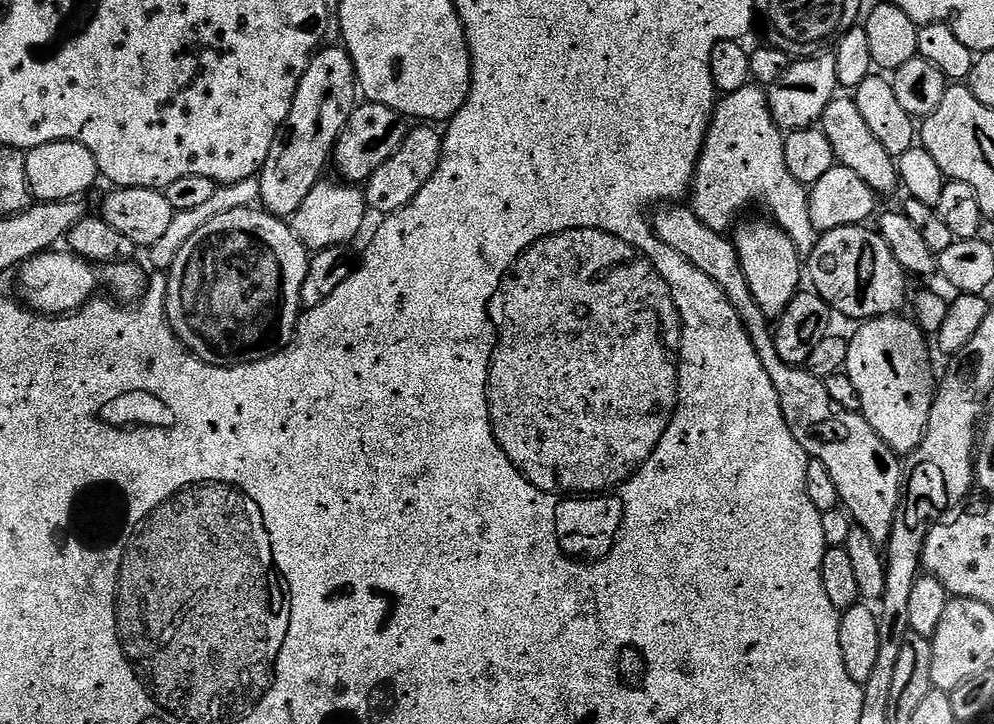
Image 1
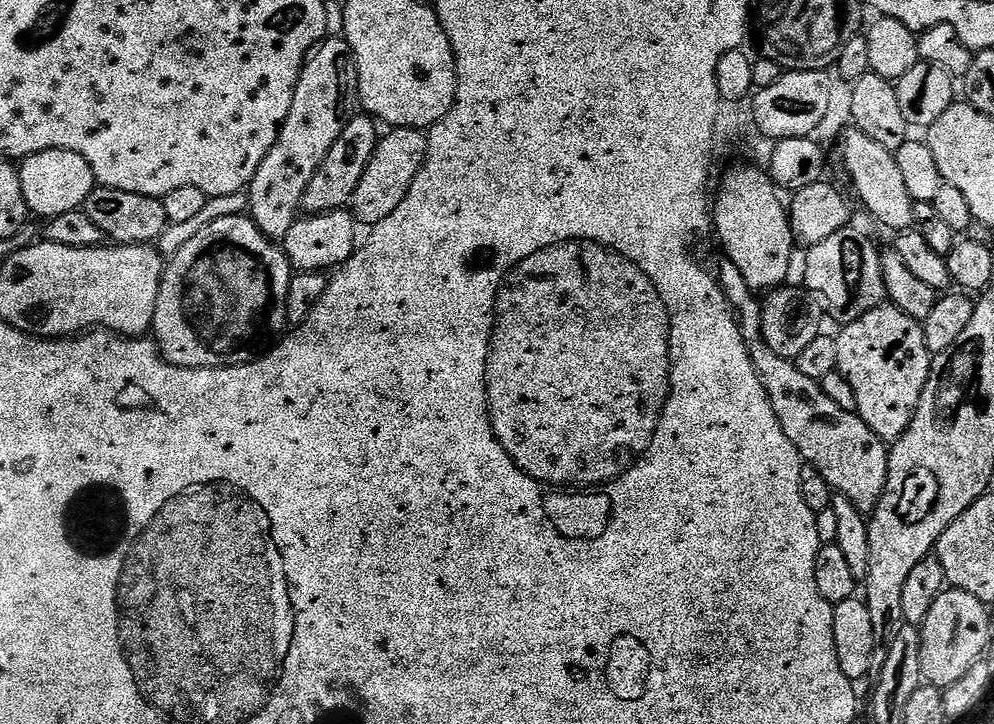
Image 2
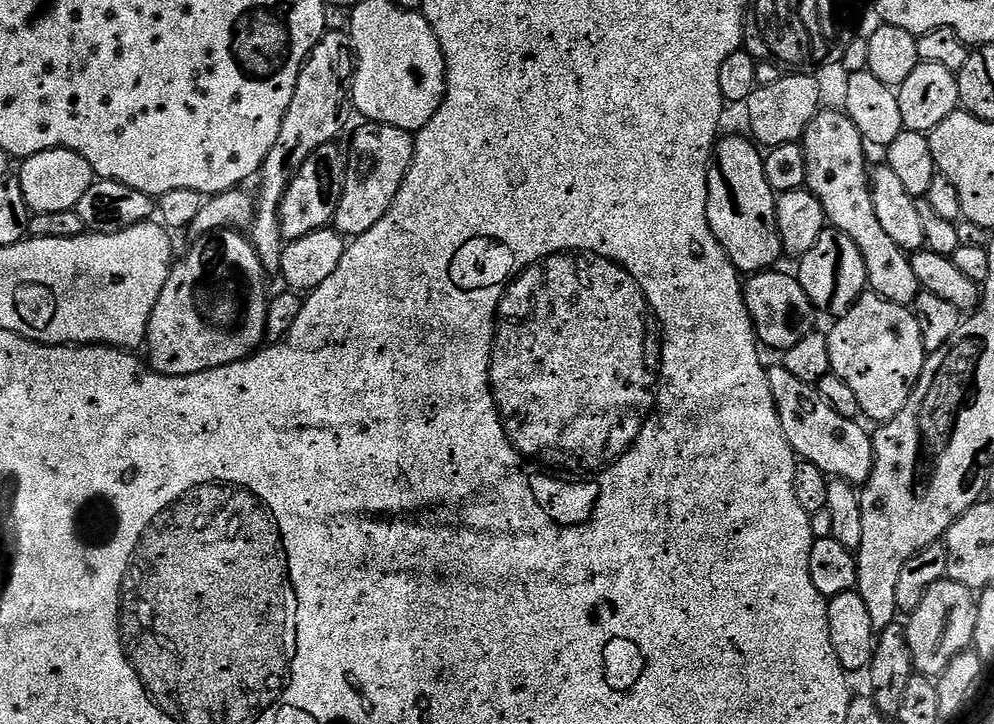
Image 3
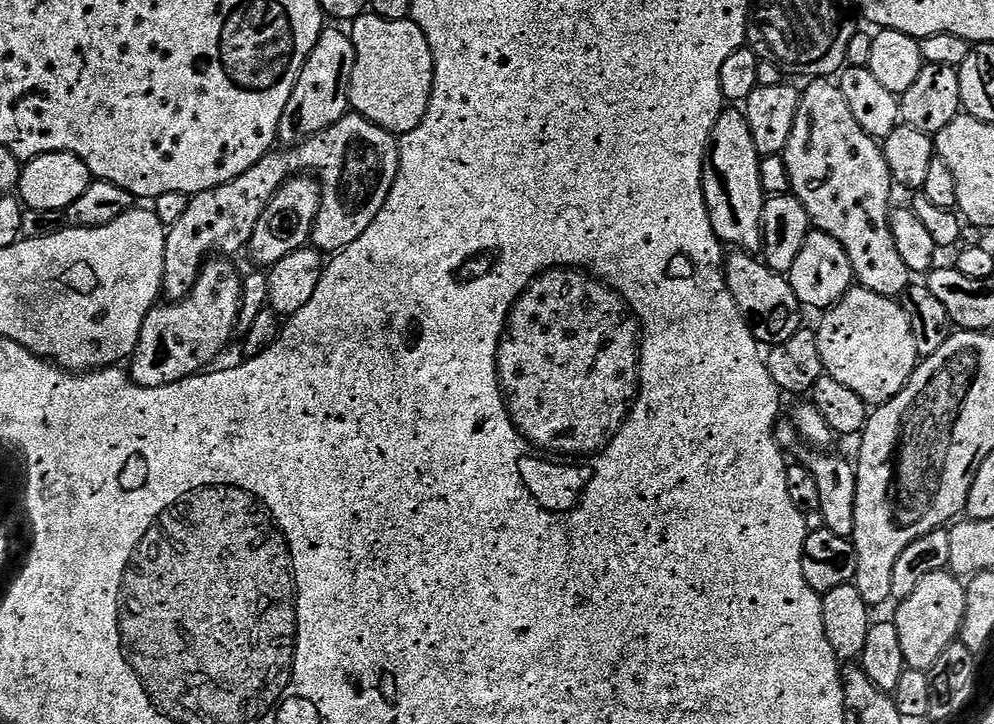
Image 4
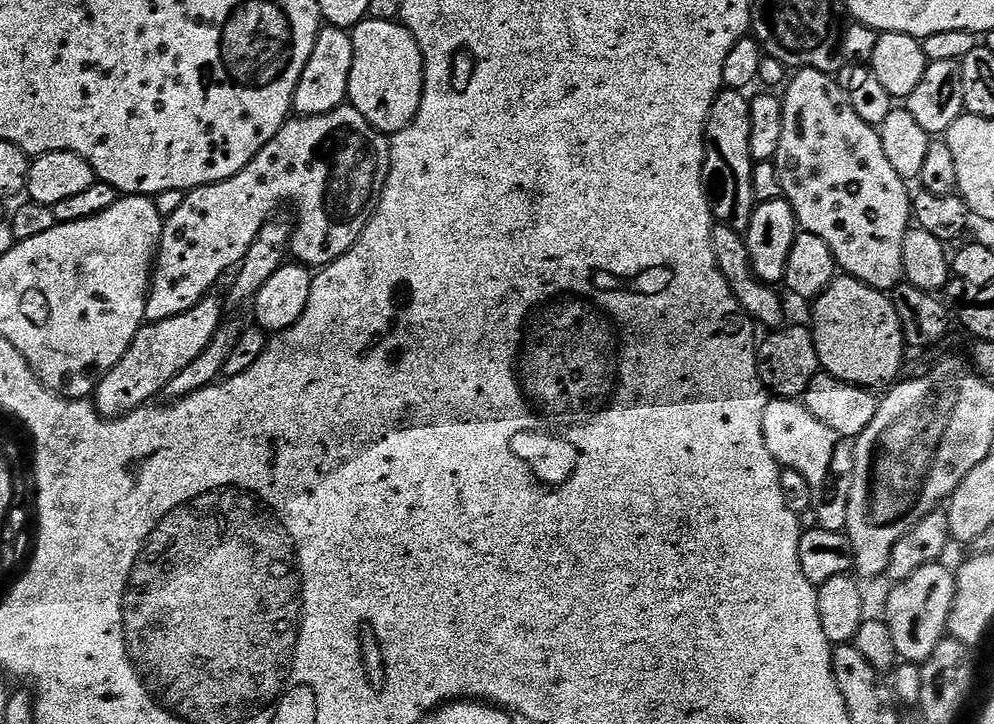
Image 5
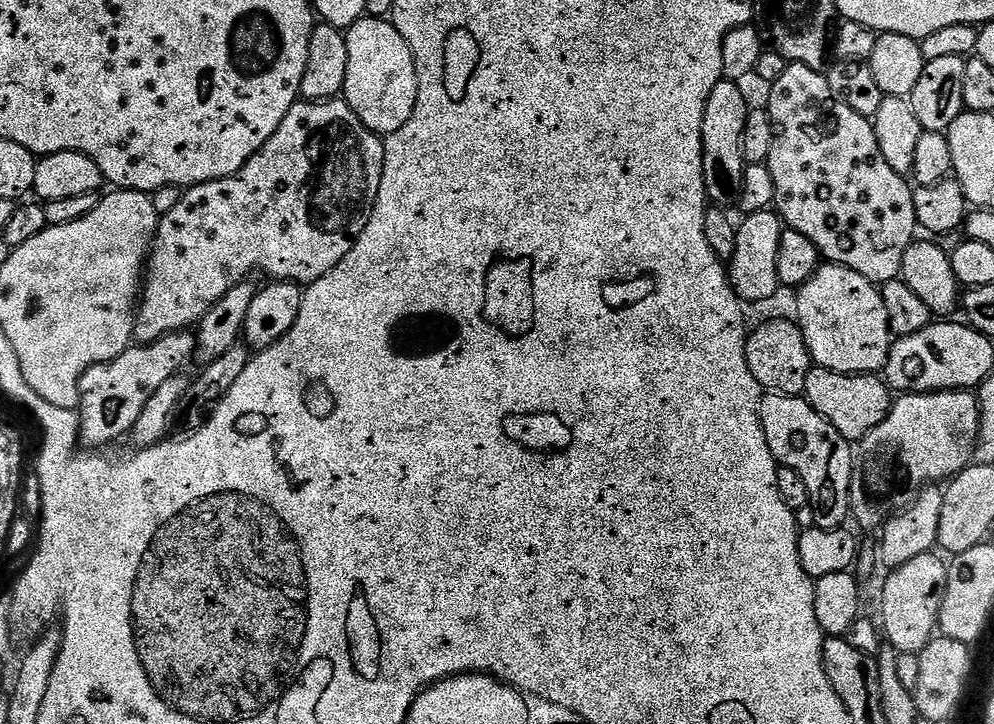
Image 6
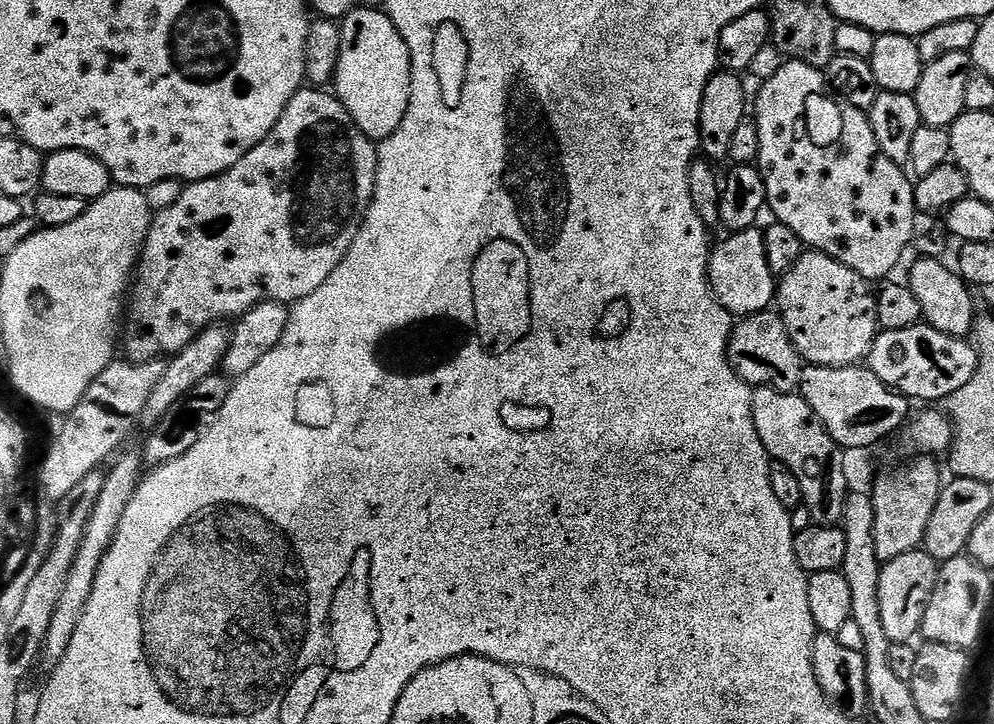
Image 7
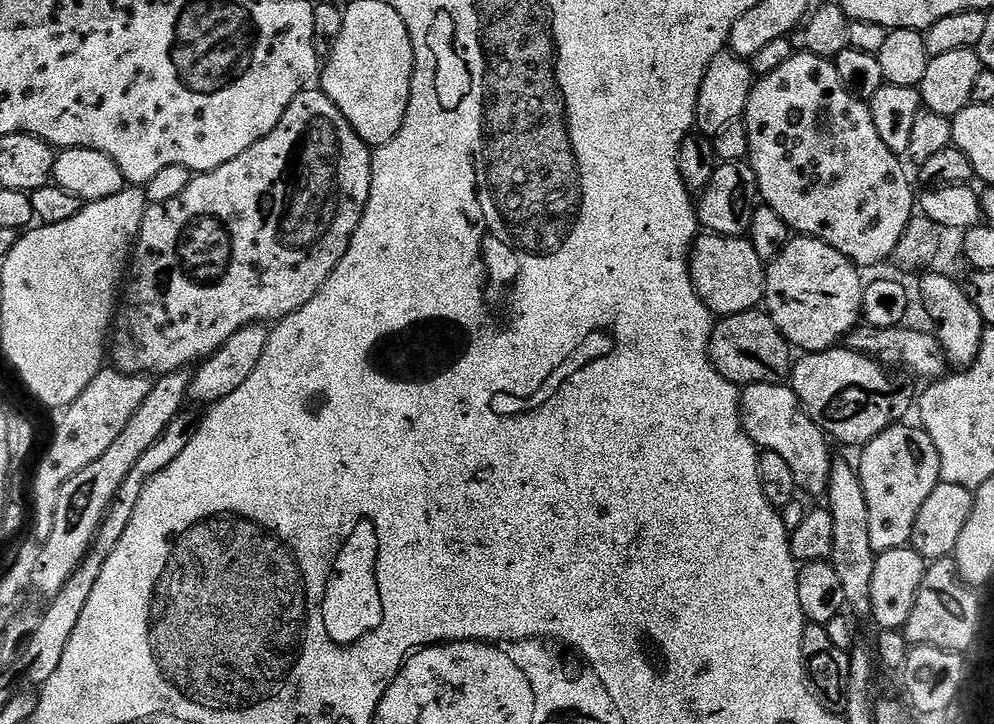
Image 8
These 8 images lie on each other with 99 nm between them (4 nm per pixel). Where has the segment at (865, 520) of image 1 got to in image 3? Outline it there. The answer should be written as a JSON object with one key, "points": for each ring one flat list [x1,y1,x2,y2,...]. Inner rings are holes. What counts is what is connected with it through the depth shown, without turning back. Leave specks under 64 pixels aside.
{"points":[[776,362,768,368,770,394,774,394,776,413,782,422,782,430,790,442,792,451,800,460,814,462,825,476,844,480,853,486,863,486,870,478,874,466,874,450,870,432,860,422,842,418,826,398,817,390,815,384,801,382,794,378,783,363]]}

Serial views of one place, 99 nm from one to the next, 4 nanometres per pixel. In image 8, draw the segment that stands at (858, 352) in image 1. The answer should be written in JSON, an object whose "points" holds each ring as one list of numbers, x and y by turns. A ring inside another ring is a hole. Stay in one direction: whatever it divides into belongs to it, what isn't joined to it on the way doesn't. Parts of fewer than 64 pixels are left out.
{"points":[[799,234,789,239,782,254,778,254,775,260,767,265,763,303,768,315,793,349,801,348,799,351,804,354,825,352,828,348,837,347,843,337,861,323,860,307,864,297,864,284,862,279,860,280,860,272,861,269,857,265,826,242]]}

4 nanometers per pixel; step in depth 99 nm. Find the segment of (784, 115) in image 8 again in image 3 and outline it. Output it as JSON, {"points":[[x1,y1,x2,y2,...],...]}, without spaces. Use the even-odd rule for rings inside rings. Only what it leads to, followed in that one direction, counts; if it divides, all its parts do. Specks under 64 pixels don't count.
{"points":[[821,110,816,113,816,117,806,126,802,137,802,147,804,149,804,161,806,162,806,178,804,183,809,192,822,202,827,223,831,227,837,228,842,234,846,234,862,250,862,258,866,262,868,271,868,288,878,296,885,296,890,302,905,306,915,305,917,296,922,291,921,284,914,270,911,269,909,257,898,246,898,242,893,242,878,226,878,214,874,214,874,202,872,201,872,189,870,187,870,163,864,157,866,141,860,136,858,126,843,111,827,112]]}

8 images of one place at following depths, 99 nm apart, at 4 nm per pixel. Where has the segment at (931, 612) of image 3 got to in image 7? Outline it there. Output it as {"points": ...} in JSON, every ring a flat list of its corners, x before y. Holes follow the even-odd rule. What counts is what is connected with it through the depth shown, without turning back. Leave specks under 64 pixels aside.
{"points":[[923,550,902,554,881,567,878,607,882,610,882,627,886,629,886,638,890,638,893,644,906,644,920,636,922,618,926,614,926,606,930,606,939,573,940,564]]}

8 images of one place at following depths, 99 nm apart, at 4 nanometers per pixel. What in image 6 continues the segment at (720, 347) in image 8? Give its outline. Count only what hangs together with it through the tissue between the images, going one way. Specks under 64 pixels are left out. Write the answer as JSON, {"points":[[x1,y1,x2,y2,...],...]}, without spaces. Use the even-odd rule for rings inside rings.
{"points":[[795,319,768,320,756,329,753,327,748,333,744,357,746,366,750,366,750,374,754,374,765,393,777,396,803,396,806,378,812,373,814,365,804,335,800,333,800,325]]}

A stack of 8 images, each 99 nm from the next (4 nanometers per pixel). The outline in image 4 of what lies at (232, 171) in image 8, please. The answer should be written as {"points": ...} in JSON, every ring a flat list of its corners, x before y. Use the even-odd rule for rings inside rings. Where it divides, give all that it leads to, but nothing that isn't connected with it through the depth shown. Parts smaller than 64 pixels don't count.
{"points":[[359,114,344,116,338,122,334,122,334,126,314,134,309,140,301,140,299,144,280,151,284,152,267,152,258,163,250,166,250,170,246,170,238,178,217,188,200,192,189,199,186,214,182,214,182,218,178,218,178,222,174,222,167,229,162,292,169,301,181,300,183,296,190,294,194,282,200,277,201,268,213,254,232,254,228,252,236,252,247,245,248,239,254,234,254,226,258,226,258,218,262,218,262,210,266,210,270,198,274,198,276,191,292,177,301,174,315,174,318,177,320,209,316,224,312,228,310,244,321,253,335,254,350,246,350,242,358,239,366,230,366,226,374,222,378,210,382,210,394,186,400,169,400,146,397,137]]}

